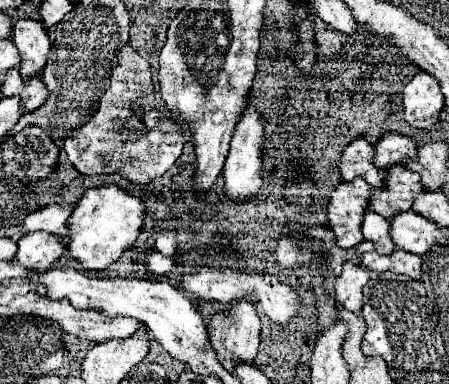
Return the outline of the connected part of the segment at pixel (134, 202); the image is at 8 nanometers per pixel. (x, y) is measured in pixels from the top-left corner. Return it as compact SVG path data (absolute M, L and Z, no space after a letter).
M116 185L88 189L66 221L68 227L66 249L70 257L82 265L84 271L104 271L108 265L118 261L122 253L134 243L134 239L140 235L142 221L144 203L132 197L128 191Z

